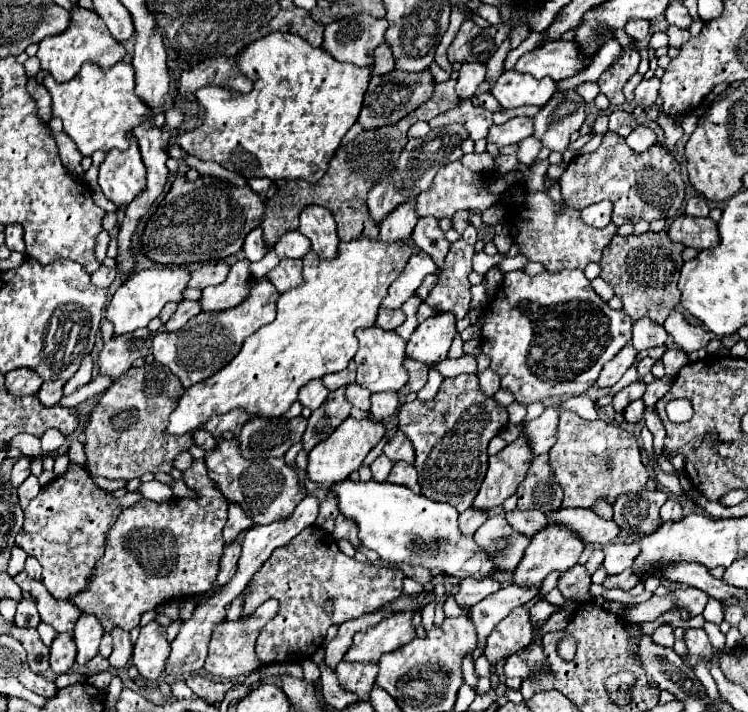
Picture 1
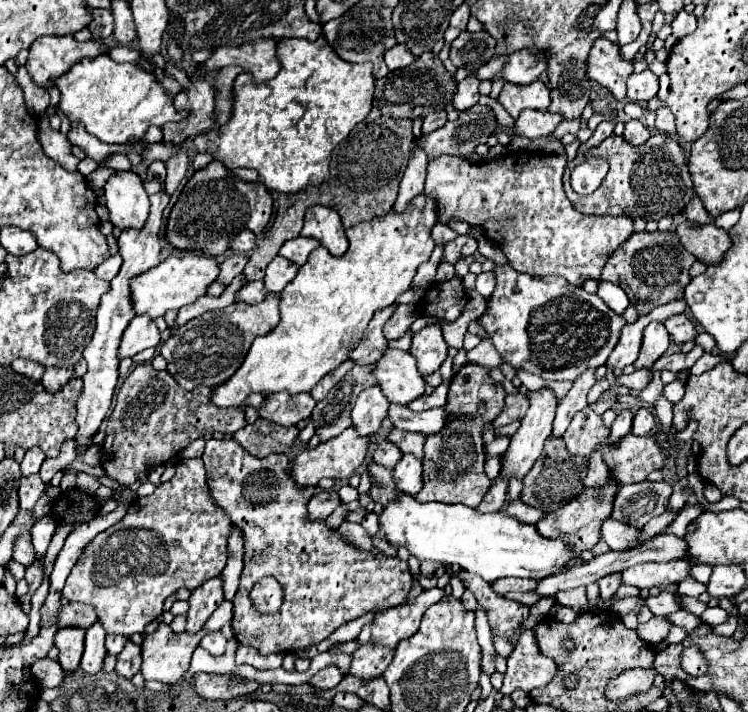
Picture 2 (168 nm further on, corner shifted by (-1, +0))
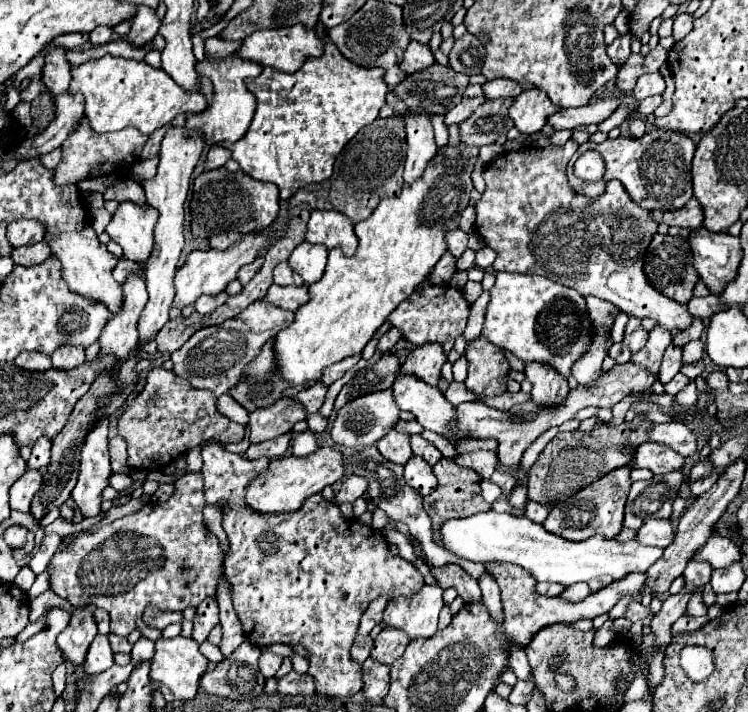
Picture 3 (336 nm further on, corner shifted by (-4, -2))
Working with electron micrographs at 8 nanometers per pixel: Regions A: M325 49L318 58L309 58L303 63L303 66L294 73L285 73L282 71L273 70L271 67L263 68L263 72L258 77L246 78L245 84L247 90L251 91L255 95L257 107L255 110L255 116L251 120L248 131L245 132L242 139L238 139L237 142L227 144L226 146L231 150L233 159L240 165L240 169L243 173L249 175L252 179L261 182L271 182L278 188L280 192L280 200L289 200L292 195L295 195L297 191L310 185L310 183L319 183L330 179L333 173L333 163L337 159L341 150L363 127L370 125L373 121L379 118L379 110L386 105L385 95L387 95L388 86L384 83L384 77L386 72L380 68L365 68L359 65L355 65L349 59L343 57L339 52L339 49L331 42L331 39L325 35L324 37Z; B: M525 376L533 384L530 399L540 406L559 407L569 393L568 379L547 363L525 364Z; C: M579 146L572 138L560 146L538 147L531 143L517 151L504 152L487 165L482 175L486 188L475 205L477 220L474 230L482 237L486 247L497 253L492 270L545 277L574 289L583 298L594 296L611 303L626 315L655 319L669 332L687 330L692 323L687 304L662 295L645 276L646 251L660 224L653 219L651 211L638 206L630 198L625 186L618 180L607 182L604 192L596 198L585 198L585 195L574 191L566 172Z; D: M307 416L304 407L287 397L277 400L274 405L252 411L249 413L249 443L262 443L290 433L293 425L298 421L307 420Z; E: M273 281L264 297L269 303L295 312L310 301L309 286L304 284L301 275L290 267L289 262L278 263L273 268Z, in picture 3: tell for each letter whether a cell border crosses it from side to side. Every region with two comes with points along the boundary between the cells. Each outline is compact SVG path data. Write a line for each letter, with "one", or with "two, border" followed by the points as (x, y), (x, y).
A: one
B: one
C: one
D: one
E: two, border (274, 282), (282, 285), (303, 284)

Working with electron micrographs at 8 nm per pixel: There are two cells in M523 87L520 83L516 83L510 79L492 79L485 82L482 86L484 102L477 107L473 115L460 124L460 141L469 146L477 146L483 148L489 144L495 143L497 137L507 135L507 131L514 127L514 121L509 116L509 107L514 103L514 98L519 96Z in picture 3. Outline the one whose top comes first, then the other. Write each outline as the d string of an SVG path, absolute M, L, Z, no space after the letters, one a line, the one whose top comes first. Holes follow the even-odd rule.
M492 79L482 86L483 100L495 100L502 98L516 98L522 92L523 87L510 79Z
M514 98L484 100L473 115L460 124L460 141L469 146L483 148L495 143L497 137L507 135L514 127L514 121L509 116L509 107Z

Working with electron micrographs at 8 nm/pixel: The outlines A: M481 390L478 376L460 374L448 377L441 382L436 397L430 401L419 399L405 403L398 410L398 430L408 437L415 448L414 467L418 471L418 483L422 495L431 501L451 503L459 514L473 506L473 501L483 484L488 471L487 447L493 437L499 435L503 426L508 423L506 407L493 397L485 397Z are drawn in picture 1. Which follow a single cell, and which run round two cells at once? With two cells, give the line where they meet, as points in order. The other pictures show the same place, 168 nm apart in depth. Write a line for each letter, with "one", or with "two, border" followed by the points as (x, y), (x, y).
A: one

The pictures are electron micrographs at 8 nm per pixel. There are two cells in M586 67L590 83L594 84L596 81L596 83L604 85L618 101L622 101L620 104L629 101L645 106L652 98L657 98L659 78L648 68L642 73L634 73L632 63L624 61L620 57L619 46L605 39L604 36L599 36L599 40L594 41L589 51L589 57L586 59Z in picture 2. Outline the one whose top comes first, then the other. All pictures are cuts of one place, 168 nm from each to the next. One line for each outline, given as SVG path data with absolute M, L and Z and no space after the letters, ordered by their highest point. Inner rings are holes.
M604 36L594 41L586 59L587 77L590 83L604 85L620 104L627 101L627 81L633 73L633 65L619 55L619 46Z
M650 69L642 73L632 73L627 81L627 101L646 105L652 98L657 98L658 80Z

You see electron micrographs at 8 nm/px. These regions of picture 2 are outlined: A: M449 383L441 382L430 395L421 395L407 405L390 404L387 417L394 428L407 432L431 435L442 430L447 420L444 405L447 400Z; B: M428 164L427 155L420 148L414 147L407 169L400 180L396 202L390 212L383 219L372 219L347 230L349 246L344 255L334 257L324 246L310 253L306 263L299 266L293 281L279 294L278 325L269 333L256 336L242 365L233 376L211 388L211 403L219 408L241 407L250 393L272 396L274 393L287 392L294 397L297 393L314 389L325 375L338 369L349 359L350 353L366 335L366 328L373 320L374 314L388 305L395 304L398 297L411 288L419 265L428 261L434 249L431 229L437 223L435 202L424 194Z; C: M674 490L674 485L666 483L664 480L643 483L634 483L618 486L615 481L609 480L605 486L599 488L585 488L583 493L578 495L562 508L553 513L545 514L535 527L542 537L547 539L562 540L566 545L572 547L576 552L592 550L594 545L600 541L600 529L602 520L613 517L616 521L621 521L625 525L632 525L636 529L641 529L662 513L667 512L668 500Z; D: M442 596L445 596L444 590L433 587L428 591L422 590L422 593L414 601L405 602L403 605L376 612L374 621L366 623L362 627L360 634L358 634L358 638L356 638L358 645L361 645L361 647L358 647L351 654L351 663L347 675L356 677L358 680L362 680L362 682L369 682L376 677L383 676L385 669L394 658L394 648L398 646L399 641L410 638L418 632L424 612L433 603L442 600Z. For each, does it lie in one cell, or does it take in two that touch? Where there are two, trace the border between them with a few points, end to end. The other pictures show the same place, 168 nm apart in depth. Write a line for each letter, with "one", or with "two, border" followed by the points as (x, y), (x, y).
A: two, border (406, 406), (415, 411), (442, 406)
B: two, border (423, 194), (416, 196), (402, 212), (396, 213), (391, 210)
C: two, border (619, 486), (612, 499), (610, 516)
D: two, border (361, 646), (367, 643), (382, 644), (393, 650)

